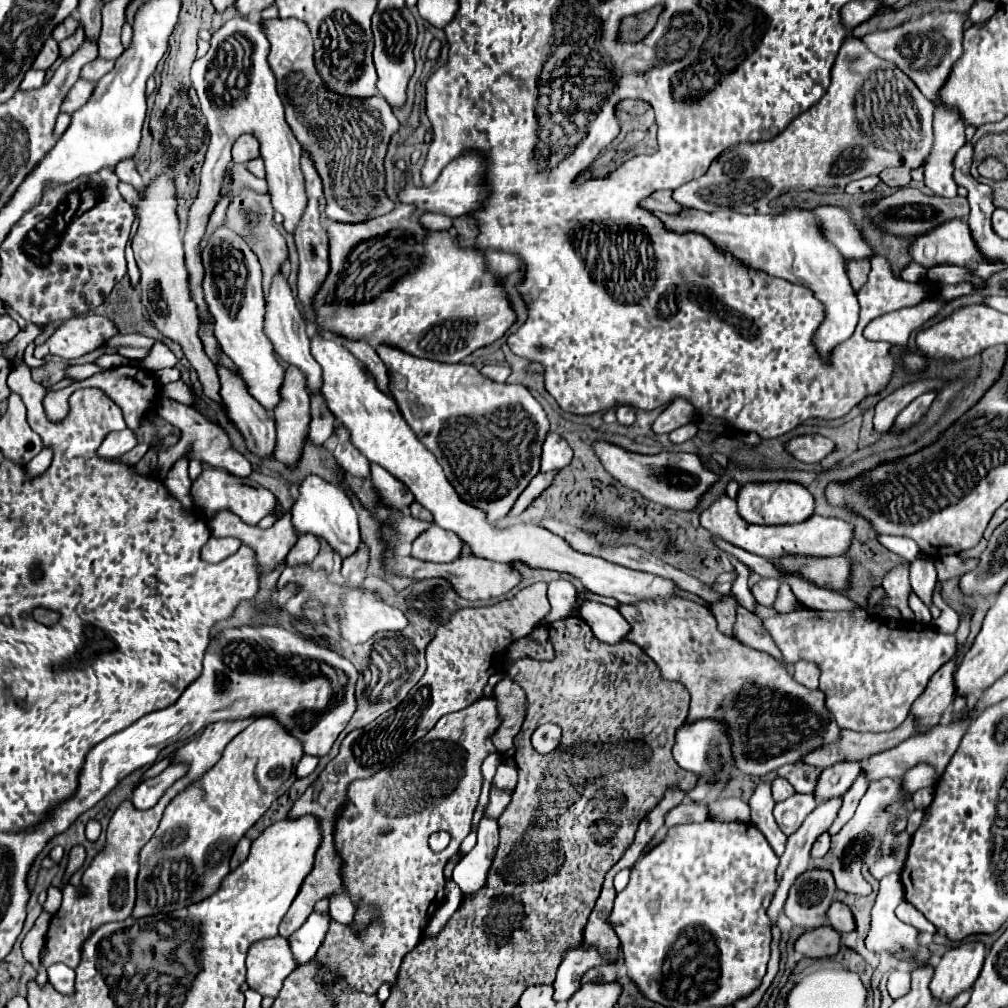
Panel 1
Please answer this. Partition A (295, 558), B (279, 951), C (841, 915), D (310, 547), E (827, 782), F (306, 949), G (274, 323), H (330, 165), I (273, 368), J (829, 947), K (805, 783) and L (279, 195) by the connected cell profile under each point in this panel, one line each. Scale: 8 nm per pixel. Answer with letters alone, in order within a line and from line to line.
A D
B
C
E
F
G
H
I
J
K
L

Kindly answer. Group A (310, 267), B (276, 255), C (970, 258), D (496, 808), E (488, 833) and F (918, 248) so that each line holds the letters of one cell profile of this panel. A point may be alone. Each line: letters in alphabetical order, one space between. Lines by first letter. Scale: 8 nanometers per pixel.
A
B
C F
D
E

